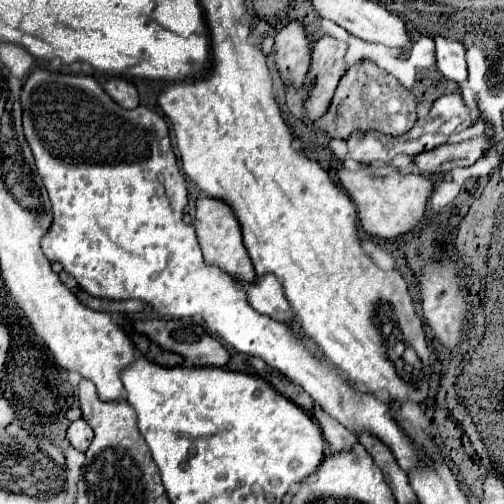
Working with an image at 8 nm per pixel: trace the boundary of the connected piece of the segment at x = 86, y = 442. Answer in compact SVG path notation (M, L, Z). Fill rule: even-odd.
M77 419L69 425L67 429L67 439L69 443L77 449L77 451L87 451L91 441L93 441L93 429L83 421L83 419Z

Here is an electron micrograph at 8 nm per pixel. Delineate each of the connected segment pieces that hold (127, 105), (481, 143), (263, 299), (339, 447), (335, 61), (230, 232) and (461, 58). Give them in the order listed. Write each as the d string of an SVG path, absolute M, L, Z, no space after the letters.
M107 79L103 81L103 89L123 109L135 109L139 105L137 87L127 79Z
M485 135L473 139L473 141L461 141L461 143L445 143L439 145L433 151L419 153L413 163L419 169L419 173L445 173L455 167L469 167L479 157L483 157L483 149L489 147L489 139Z
M265 275L263 279L257 279L253 285L243 285L251 307L255 307L259 313L269 315L281 323L291 325L295 321L295 315L285 299L281 283L273 275Z
M315 409L315 415L317 415L321 429L323 429L323 435L329 441L333 451L347 451L359 443L359 439L349 429L341 427L341 423L337 423L335 419L329 419L329 415L321 415L319 409Z
M323 35L313 47L313 61L309 67L311 95L305 101L305 113L309 119L325 115L339 79L345 73L347 43L331 35Z
M201 197L197 201L197 213L195 213L193 225L197 229L197 237L199 237L207 265L219 267L221 271L225 271L229 277L233 277L239 283L253 283L255 281L253 263L247 255L247 249L243 247L241 227L237 223L233 211L223 201L215 201L211 197Z
M435 37L435 59L445 79L451 79L457 83L463 83L467 79L465 47L459 41Z

